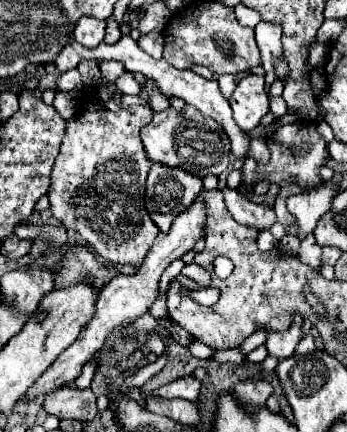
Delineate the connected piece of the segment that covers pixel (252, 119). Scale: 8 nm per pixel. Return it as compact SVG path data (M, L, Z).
M247 75L239 81L235 93L229 99L233 119L243 131L255 129L263 115L269 111L269 95L261 75Z

